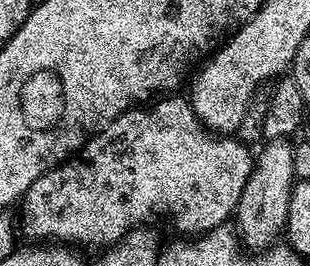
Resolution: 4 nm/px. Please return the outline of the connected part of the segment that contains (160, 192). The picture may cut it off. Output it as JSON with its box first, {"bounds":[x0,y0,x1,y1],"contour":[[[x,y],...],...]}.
{"bounds":[21,97,253,249],"contour":[[[163,97],[158,101],[152,102],[150,105],[140,105],[131,108],[130,111],[121,113],[109,125],[105,125],[105,129],[101,129],[88,139],[87,144],[79,151],[74,152],[71,158],[64,163],[60,163],[58,167],[51,171],[46,171],[41,177],[37,177],[37,181],[33,181],[33,185],[29,185],[29,189],[21,200],[23,206],[23,227],[21,223],[21,231],[28,235],[31,241],[54,241],[56,244],[63,245],[80,245],[79,243],[88,243],[91,247],[99,247],[98,249],[107,249],[119,242],[128,231],[149,223],[149,219],[154,215],[171,215],[171,219],[175,222],[175,227],[179,231],[184,231],[184,236],[191,237],[196,233],[202,232],[204,229],[210,228],[218,219],[234,216],[236,207],[239,206],[239,198],[245,189],[247,178],[251,176],[253,170],[253,151],[248,144],[240,143],[238,138],[232,137],[230,134],[210,133],[205,127],[201,126],[195,117],[195,111],[192,109],[190,102],[186,98],[171,99],[175,97]]]}

